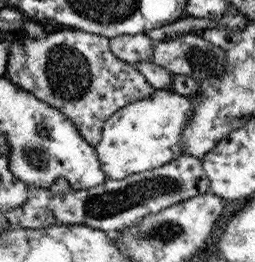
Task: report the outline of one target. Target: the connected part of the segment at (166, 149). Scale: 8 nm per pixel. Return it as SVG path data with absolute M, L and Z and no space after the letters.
M155 89L149 98L132 101L104 123L96 153L108 179L122 180L164 166L185 154L182 129L192 119L190 98L168 89Z

